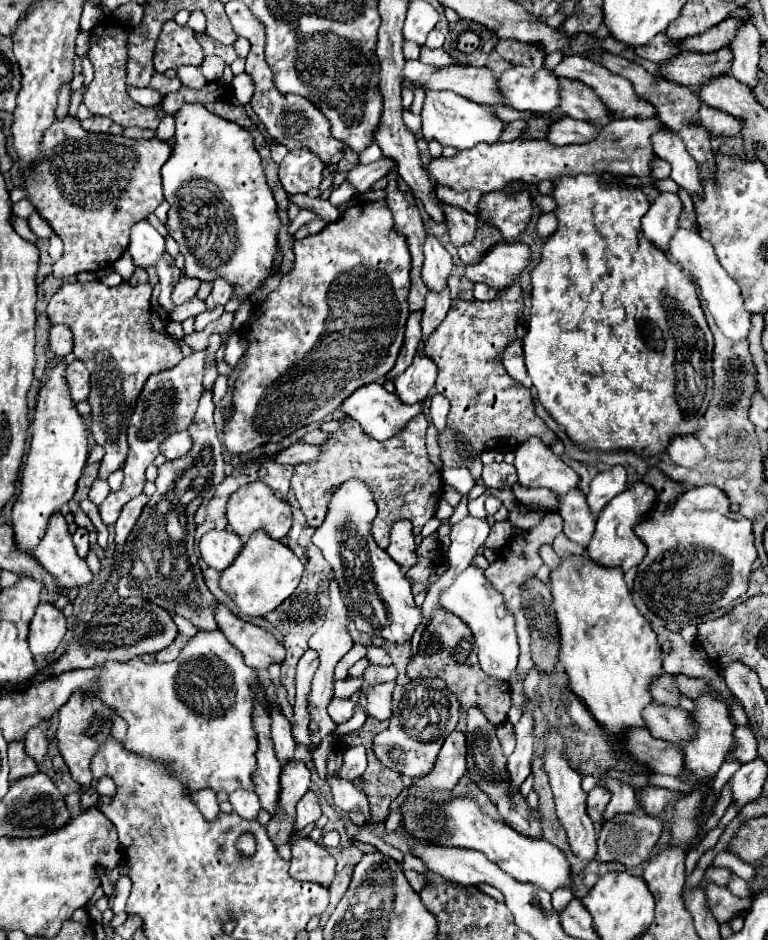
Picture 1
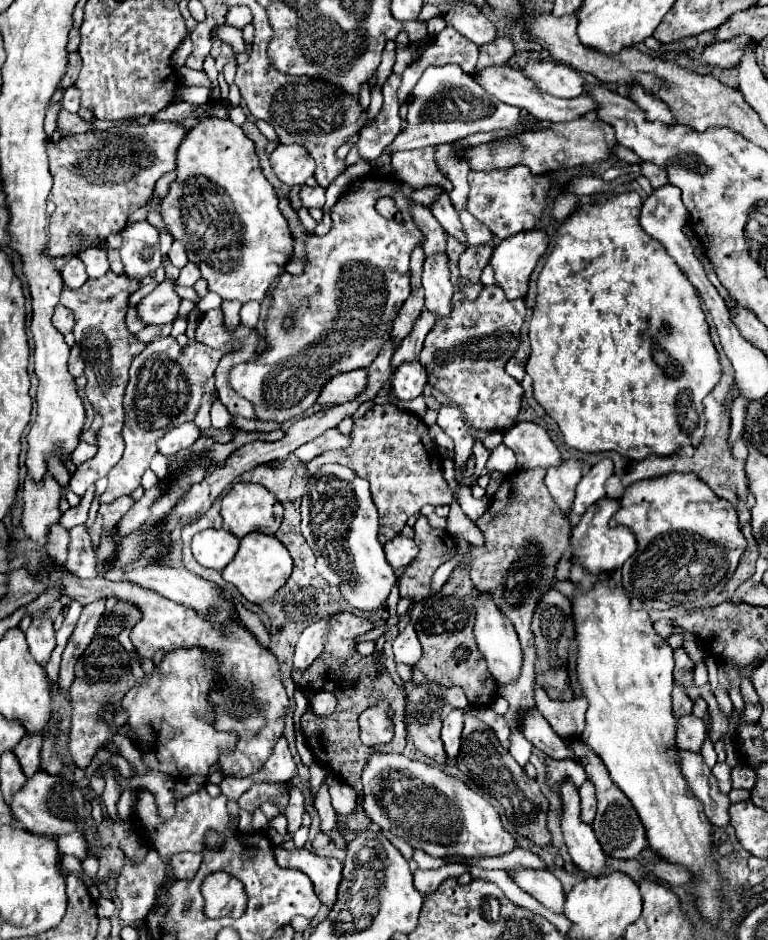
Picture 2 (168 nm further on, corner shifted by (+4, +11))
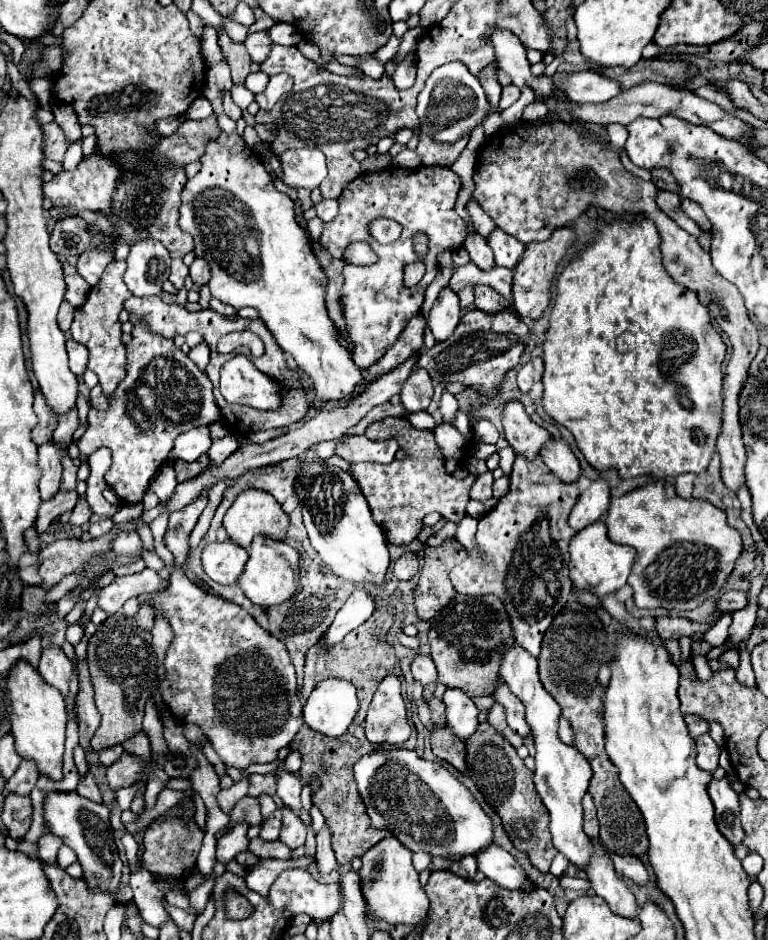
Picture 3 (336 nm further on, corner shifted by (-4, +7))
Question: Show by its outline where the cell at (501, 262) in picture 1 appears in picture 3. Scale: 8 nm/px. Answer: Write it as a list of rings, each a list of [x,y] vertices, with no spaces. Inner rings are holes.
[[[559,227],[547,241],[531,243],[519,261],[517,269],[513,271],[513,305],[521,319],[539,319],[543,311],[551,303],[551,283],[557,273],[559,261],[567,255],[567,251],[575,243],[575,233],[569,227]]]

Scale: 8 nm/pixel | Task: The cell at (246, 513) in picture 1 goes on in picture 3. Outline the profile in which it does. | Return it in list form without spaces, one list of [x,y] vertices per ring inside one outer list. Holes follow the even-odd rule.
[[[247,489],[247,491],[239,493],[235,503],[229,507],[229,511],[223,519],[223,527],[233,543],[247,549],[255,535],[265,535],[265,537],[271,537],[275,541],[285,541],[285,533],[289,529],[289,517],[281,509],[281,505],[275,501],[273,495],[259,491],[259,489]]]

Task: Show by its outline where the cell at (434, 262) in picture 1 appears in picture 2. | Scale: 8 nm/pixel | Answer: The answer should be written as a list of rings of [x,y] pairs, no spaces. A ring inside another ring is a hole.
[[[435,253],[435,255],[425,257],[421,279],[423,279],[423,289],[425,289],[425,309],[437,313],[439,317],[449,315],[453,283],[449,281],[447,253]]]

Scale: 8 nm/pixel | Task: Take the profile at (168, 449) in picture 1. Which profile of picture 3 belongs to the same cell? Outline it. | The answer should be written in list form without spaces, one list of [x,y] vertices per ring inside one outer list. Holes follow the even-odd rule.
[[[197,427],[197,429],[189,429],[189,431],[181,433],[181,437],[177,437],[173,455],[177,459],[191,463],[191,461],[199,459],[203,453],[207,453],[209,447],[211,447],[209,427]]]

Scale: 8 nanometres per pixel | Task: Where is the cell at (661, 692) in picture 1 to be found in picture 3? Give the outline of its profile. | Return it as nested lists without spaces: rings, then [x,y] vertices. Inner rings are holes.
[[[685,715],[685,723],[689,727],[689,733],[693,739],[697,739],[703,733],[709,733],[709,723],[697,715]]]

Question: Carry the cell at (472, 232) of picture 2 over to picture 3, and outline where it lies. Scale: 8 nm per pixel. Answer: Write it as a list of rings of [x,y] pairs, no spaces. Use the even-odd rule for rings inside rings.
[[[495,229],[491,233],[491,237],[487,239],[489,247],[495,253],[495,261],[499,267],[507,267],[507,269],[515,269],[517,261],[523,257],[525,253],[525,245],[515,241],[513,237],[509,237],[505,231]]]

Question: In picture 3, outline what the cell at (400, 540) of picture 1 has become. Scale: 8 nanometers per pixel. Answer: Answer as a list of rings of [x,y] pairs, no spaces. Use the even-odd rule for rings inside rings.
[[[415,553],[401,555],[393,567],[393,575],[397,579],[413,579],[417,575],[417,571],[419,571],[419,559]]]

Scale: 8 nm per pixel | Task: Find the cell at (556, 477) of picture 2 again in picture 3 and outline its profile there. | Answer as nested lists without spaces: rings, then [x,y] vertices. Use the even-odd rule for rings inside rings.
[[[551,437],[549,443],[543,445],[541,457],[545,465],[563,481],[563,483],[577,483],[581,477],[581,467],[577,457],[573,455],[569,443],[565,439]]]

